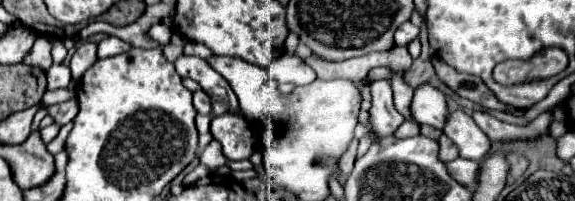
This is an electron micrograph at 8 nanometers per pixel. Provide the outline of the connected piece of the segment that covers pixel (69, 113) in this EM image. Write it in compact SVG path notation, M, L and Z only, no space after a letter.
M70 99L68 103L60 103L60 105L44 105L44 103L40 103L40 109L46 109L56 125L66 125L68 121L72 121L76 117L78 101Z

